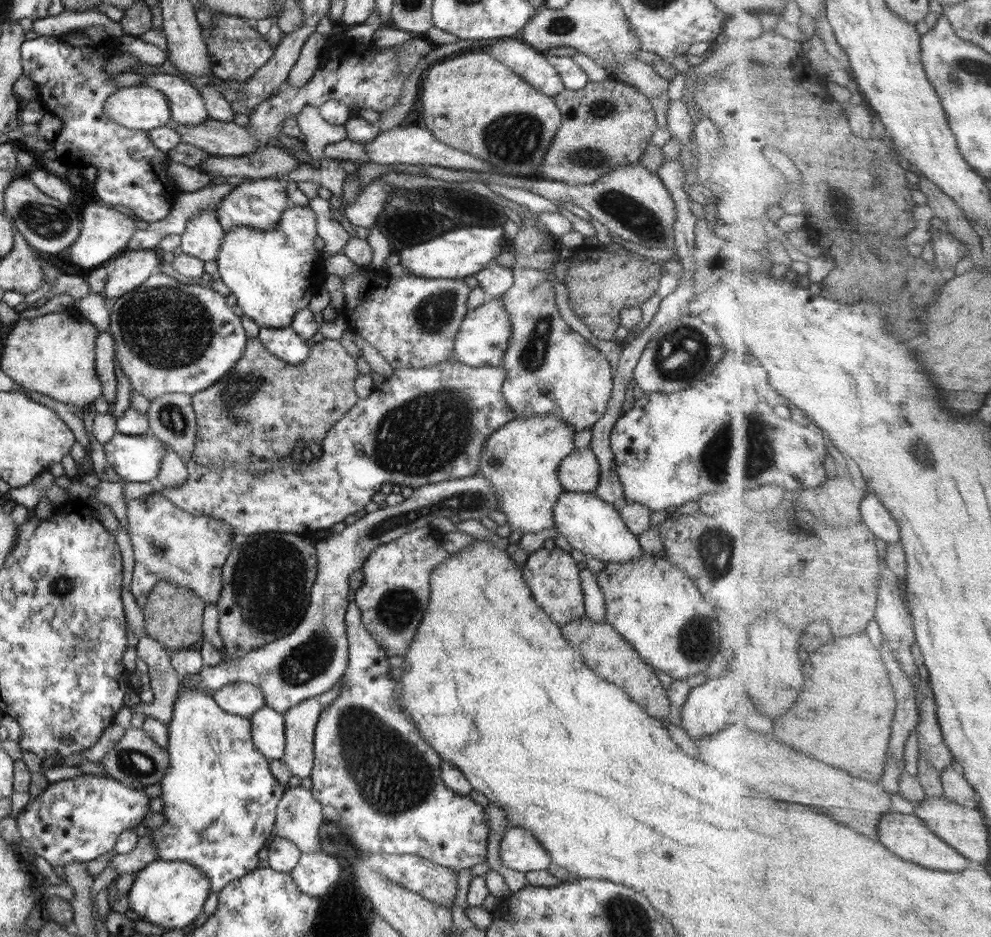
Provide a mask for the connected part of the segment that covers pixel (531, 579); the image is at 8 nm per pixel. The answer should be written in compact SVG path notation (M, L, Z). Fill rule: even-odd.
M542 548L533 552L522 567L523 579L528 583L533 599L561 627L585 614L581 580L579 579L581 569L582 565L576 563L571 553L559 548L553 550Z

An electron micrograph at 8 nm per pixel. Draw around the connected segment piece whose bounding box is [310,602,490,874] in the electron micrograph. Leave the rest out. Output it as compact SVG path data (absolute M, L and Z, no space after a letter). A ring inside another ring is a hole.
M349 602L347 604L345 619L347 639L349 640L348 668L346 668L346 672L344 672L340 682L337 684L337 688L339 689L338 696L324 708L321 721L318 724L318 730L313 736L315 759L310 778L313 782L311 791L314 798L316 798L318 802L321 802L323 806L334 806L334 808L336 808L342 817L336 827L338 830L343 831L342 828L345 828L343 827L344 824L349 826L350 833L346 835L353 842L354 847L362 854L412 854L424 857L426 860L448 868L456 874L460 873L460 870L470 869L478 864L487 863L490 823L485 807L479 805L475 800L472 800L469 795L460 796L460 794L456 794L456 792L451 791L446 784L444 784L441 777L440 756L438 756L438 752L432 750L432 746L430 746L426 740L422 740L422 736L420 736L420 732L416 730L416 726L412 724L410 716L406 714L404 709L401 709L397 705L398 680L396 672L391 668L385 650L381 649L377 640L366 630L362 622L361 610L357 607L356 603Z

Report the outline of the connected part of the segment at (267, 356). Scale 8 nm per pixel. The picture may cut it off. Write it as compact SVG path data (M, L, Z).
M249 337L235 366L218 383L191 396L197 422L191 460L204 467L240 469L244 465L252 471L269 472L280 459L290 458L298 440L306 447L308 442L320 445L332 426L358 403L355 392L356 376L360 374L357 360L358 357L350 355L338 339L324 337L309 348L303 363L288 364L274 356L258 337Z

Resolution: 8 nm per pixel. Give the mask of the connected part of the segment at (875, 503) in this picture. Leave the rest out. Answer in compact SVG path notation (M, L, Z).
M870 492L863 500L862 513L865 524L887 543L902 543L902 527L896 517L891 514L891 509L875 493Z

